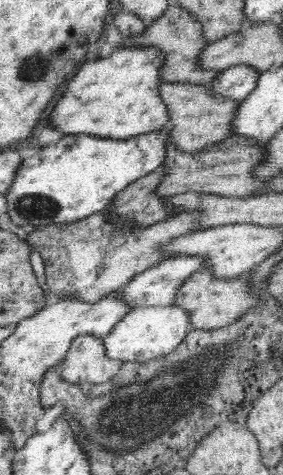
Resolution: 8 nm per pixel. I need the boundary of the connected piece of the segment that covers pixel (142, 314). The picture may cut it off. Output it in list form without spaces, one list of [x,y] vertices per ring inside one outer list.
[[[168,304],[167,306],[139,306],[131,309],[119,322],[112,326],[104,336],[103,347],[111,360],[121,363],[132,361],[151,361],[159,356],[173,352],[181,342],[188,338],[192,328],[186,311]]]

